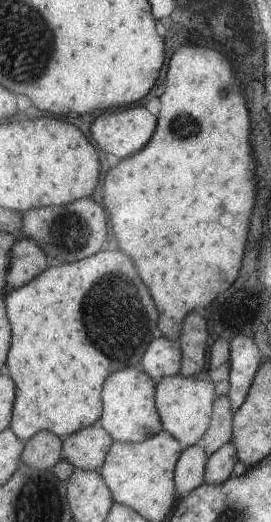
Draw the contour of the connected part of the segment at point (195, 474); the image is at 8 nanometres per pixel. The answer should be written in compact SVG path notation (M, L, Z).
M199 445L184 447L180 452L173 471L175 491L181 497L188 495L204 479L206 452Z

